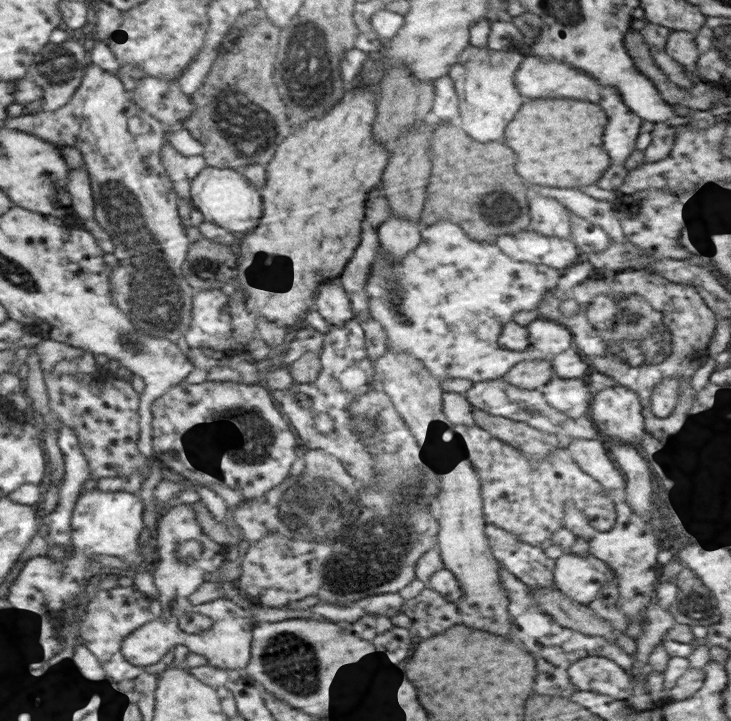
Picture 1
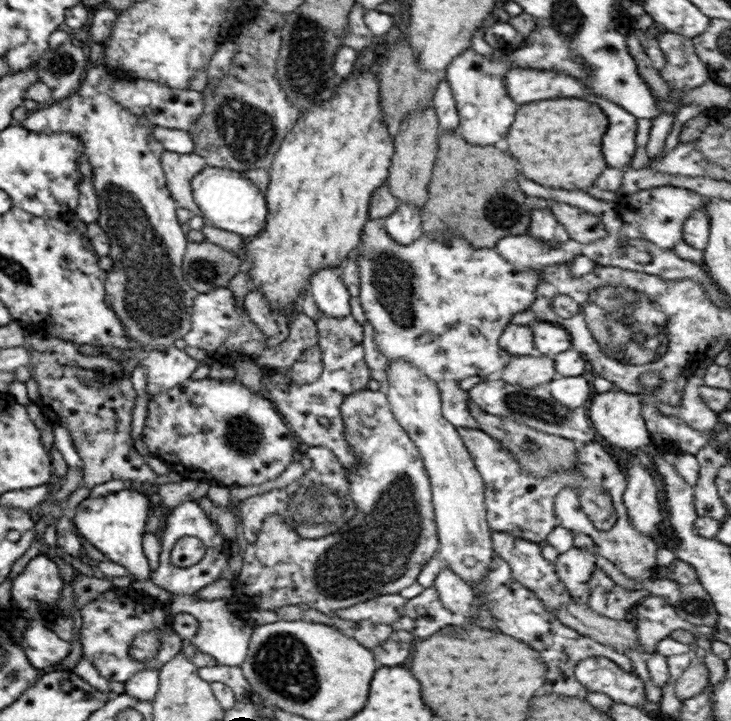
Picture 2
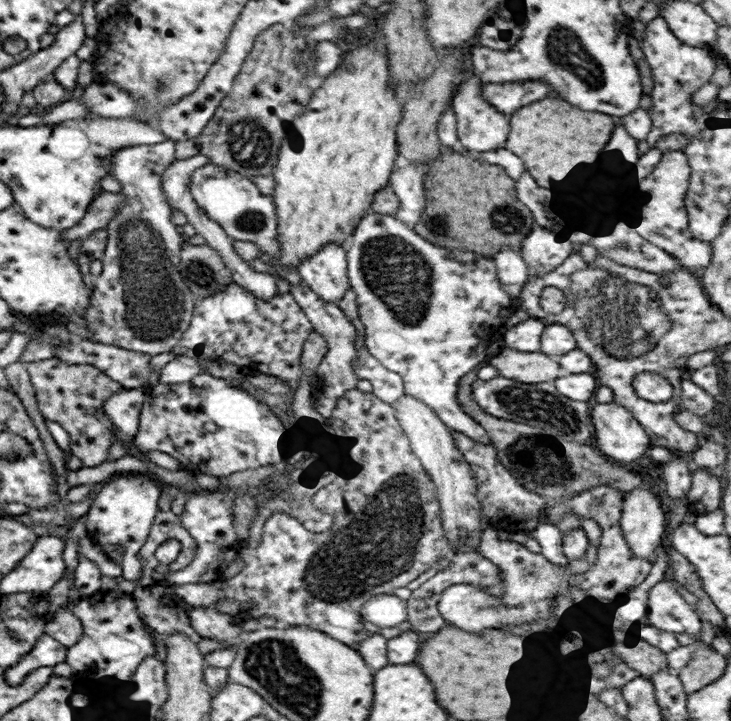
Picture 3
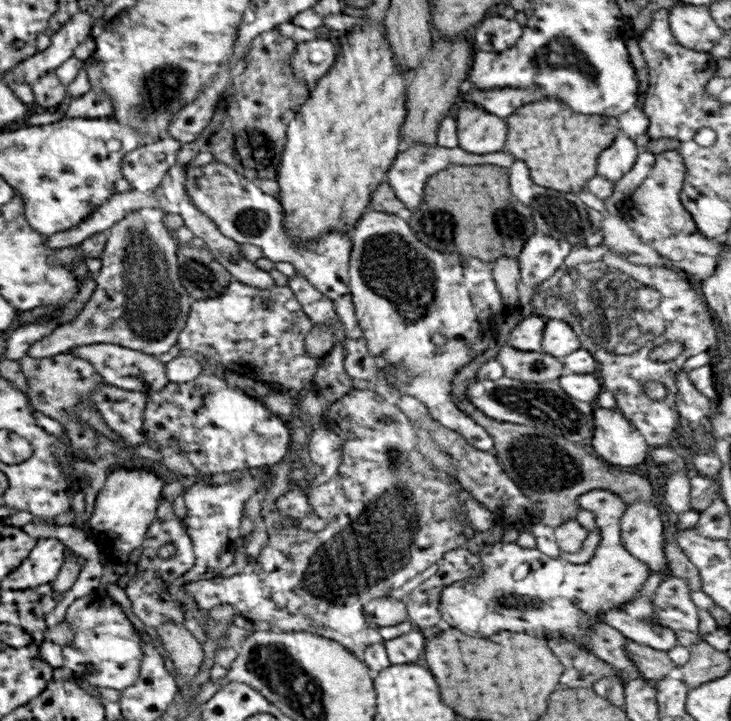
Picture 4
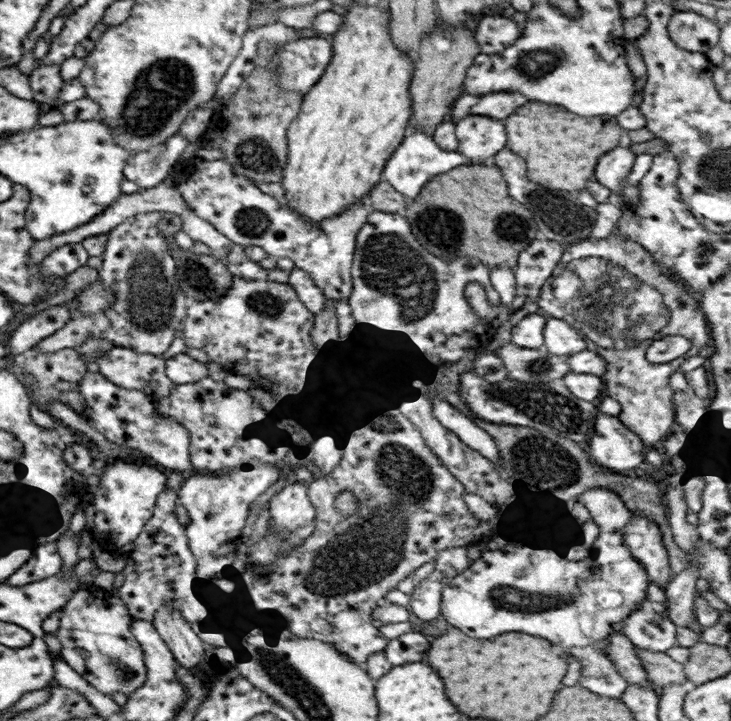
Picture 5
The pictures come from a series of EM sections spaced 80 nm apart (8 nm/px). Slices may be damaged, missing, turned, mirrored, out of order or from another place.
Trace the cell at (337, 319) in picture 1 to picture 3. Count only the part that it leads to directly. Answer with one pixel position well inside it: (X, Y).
(325, 273)

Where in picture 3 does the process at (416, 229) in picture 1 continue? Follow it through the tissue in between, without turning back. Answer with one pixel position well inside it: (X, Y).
(407, 186)

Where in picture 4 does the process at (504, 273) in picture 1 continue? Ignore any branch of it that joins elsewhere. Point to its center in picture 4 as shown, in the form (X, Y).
(428, 313)

